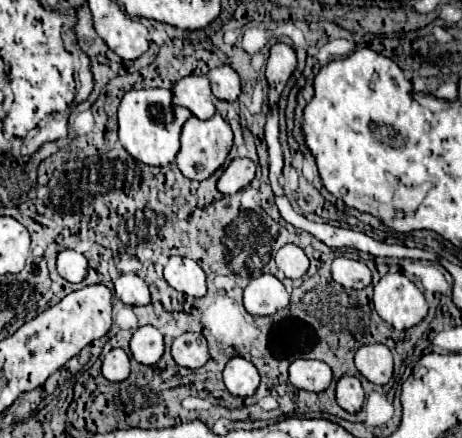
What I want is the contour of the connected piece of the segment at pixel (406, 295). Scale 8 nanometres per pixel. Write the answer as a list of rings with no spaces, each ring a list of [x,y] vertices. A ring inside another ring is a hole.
[[[384,274],[374,286],[374,308],[378,316],[396,330],[416,326],[426,318],[428,302],[414,282],[404,274]]]

